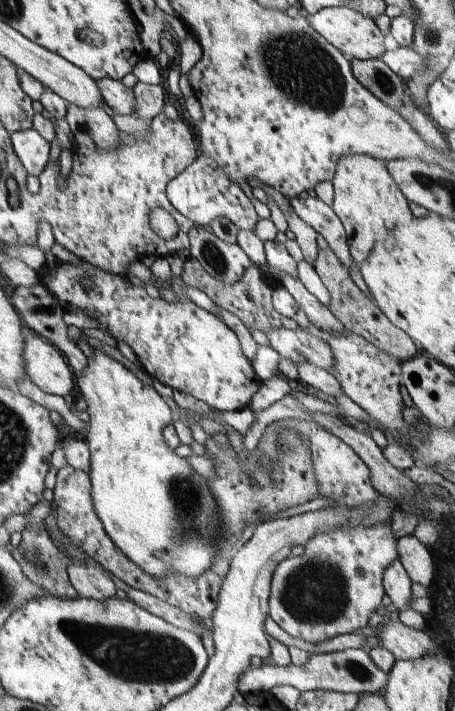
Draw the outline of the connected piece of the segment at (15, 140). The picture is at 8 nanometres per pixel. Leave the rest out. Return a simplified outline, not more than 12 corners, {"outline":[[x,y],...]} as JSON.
{"outline":[[34,127],[10,135],[28,174],[43,177],[50,143]]}

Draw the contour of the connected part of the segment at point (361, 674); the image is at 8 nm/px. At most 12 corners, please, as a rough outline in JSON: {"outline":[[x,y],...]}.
{"outline":[[368,651],[311,654],[296,666],[250,665],[240,693],[290,685],[361,695],[382,692],[387,674]]}

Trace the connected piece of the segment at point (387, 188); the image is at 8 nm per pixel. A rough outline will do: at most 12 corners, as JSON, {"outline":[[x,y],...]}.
{"outline":[[342,155],[331,207],[357,265],[414,218],[379,158]]}

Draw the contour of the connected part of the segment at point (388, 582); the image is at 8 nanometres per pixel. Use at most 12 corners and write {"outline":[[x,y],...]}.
{"outline":[[398,557],[383,585],[399,613],[410,608],[412,583]]}

